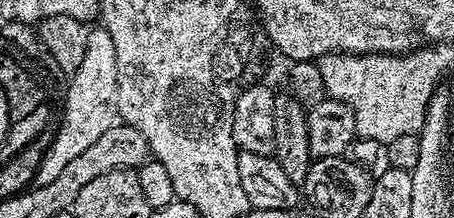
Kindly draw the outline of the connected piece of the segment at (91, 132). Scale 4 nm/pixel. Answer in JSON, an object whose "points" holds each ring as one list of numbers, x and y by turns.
{"points":[[104,27,90,28,88,30,87,49,83,51,83,61,68,78,69,90,65,93,65,114,61,117,61,126,48,142,43,159,39,163,37,172,37,185,51,183,56,179,103,131,107,131,115,124,117,117,117,68,115,67,115,43,111,43,111,35]]}

